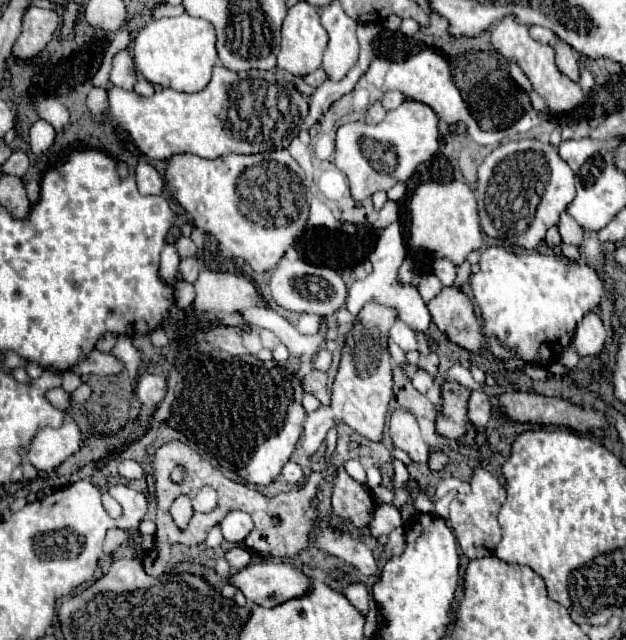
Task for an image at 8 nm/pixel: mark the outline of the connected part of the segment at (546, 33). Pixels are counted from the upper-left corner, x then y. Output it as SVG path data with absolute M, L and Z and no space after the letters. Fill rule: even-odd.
M531 26L531 36L537 42L543 42L543 44L551 44L553 38L555 38L555 34L549 28L543 28L543 26Z

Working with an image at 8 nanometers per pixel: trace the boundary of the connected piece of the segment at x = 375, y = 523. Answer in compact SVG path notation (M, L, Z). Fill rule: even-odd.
M379 504L375 514L373 514L373 520L369 524L369 530L371 534L389 534L393 528L401 526L401 514L397 508L393 508L391 504Z

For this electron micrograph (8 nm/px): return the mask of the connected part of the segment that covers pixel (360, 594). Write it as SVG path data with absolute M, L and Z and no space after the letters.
M355 582L355 584L345 586L345 596L355 606L355 610L359 614L367 616L367 612L369 612L369 592L367 592L367 588L363 584Z

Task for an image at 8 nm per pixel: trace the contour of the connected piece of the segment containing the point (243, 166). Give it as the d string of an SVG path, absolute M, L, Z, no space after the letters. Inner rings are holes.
M271 150L265 154L251 154L251 156L229 154L227 158L217 158L217 160L205 160L205 158L199 158L193 154L177 154L177 156L169 158L169 168L165 172L165 178L167 178L167 186L169 186L171 194L185 208L185 212L193 220L193 224L199 230L213 234L219 240L219 254L223 258L241 258L255 272L259 272L259 293L271 309L283 316L284 308L275 302L269 288L271 274L273 274L273 268L277 266L277 262L281 260L281 256L287 252L287 248L293 242L293 246L295 246L295 240L303 232L307 218L309 218L309 186L307 186L305 172L297 164L297 160L287 150ZM239 176L241 176L241 192L237 196L237 178Z

